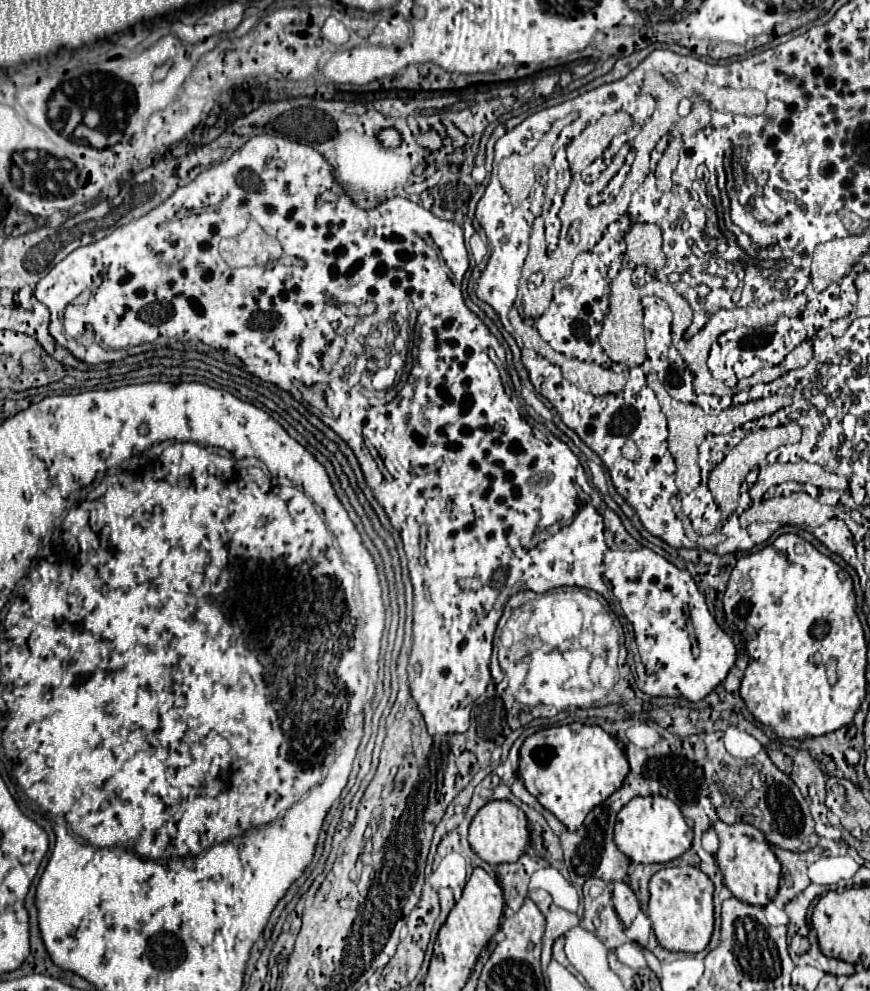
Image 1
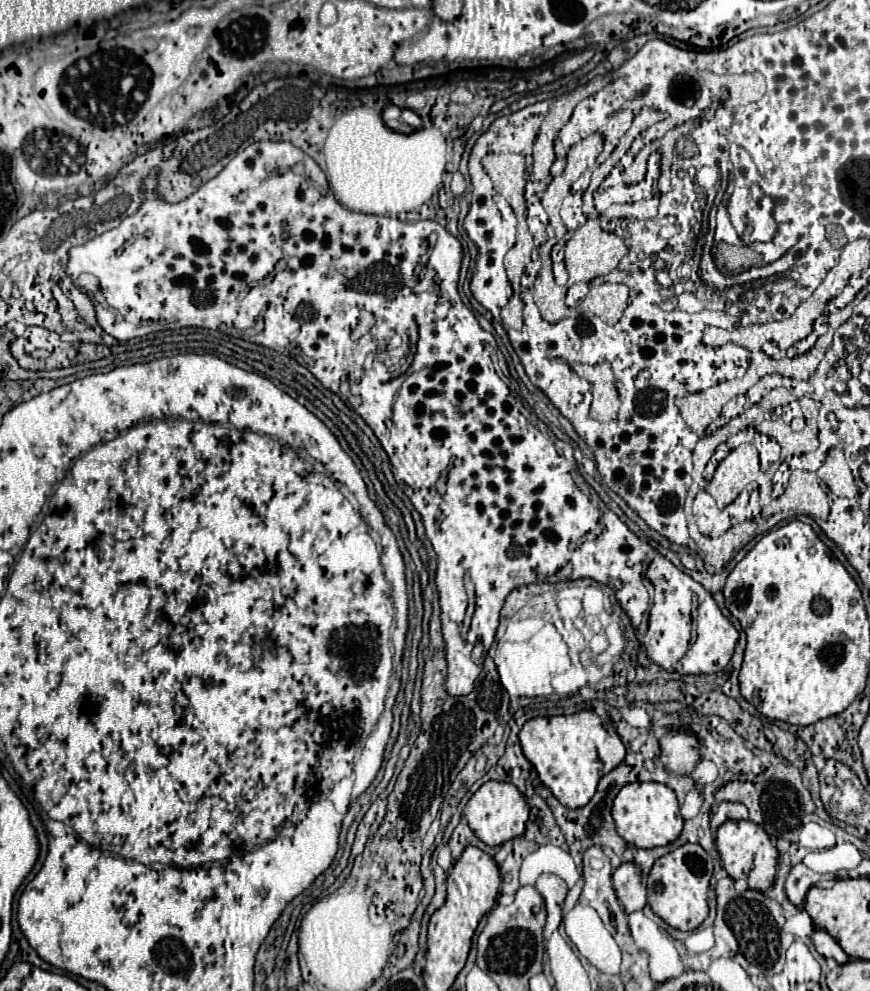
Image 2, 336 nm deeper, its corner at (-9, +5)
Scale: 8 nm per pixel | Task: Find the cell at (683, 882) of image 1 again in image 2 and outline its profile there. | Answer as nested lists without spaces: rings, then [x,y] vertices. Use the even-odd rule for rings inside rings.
[[[686,843],[660,857],[648,875],[648,905],[670,927],[694,931],[708,917],[708,889],[714,875],[712,857],[694,843]]]

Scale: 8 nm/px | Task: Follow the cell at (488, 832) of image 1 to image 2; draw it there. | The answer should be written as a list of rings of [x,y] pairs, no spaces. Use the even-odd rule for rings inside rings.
[[[488,781],[484,783],[466,803],[464,807],[464,817],[470,823],[470,829],[474,835],[484,841],[486,845],[502,845],[502,841],[510,841],[510,837],[520,837],[526,831],[526,821],[528,821],[528,801],[526,797],[514,787],[512,783],[500,783],[500,781]]]

